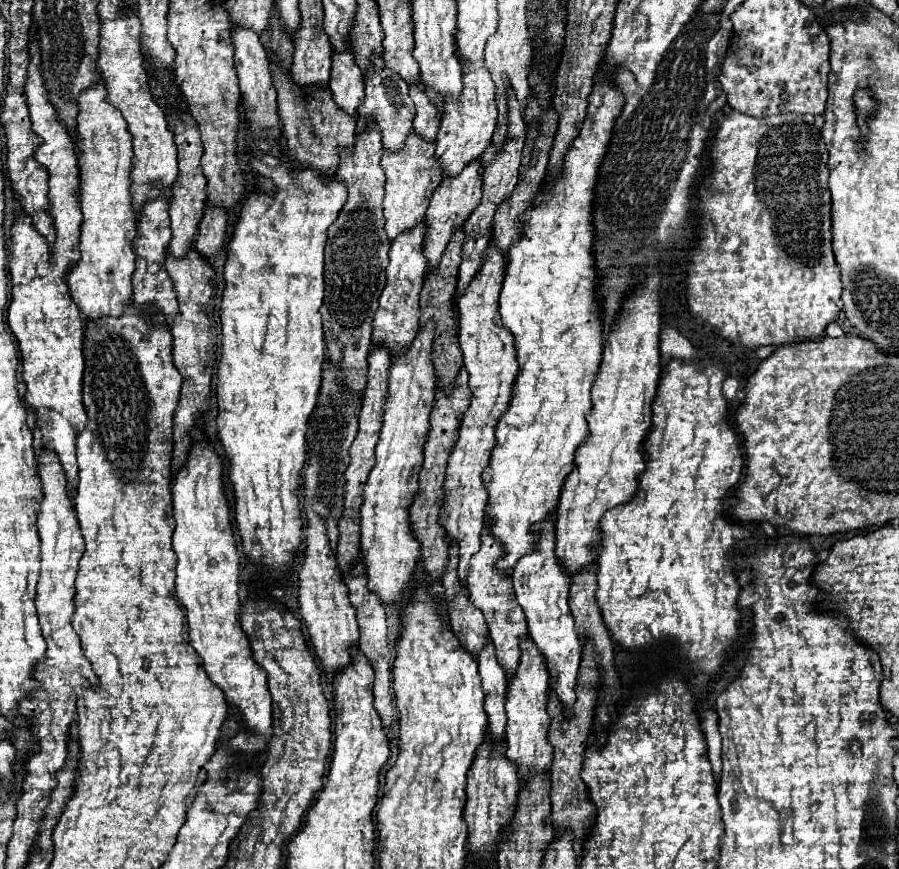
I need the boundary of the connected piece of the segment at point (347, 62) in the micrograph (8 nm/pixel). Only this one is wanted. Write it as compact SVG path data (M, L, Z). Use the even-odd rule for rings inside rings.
M333 52L329 88L333 94L333 102L349 116L355 116L357 108L363 104L365 98L365 80L357 64L353 64L351 52L341 52L341 56Z

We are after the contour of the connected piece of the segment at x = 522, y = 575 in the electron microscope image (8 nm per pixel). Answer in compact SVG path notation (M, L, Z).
M545 524L545 536L541 536L541 548L537 548L537 552L525 554L517 562L517 572L513 572L513 588L519 606L527 616L529 636L545 660L549 672L549 688L563 704L565 718L573 716L571 706L577 700L575 686L579 678L579 660L581 660L581 646L567 604L569 586L571 578L555 558L555 524Z

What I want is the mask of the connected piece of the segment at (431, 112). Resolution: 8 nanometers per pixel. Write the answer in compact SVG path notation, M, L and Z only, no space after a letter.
M421 84L417 88L411 88L411 98L415 104L415 120L413 120L413 130L417 136L421 136L427 142L435 142L437 132L439 132L439 122L441 122L441 106L429 104L425 100L425 92L421 92Z

